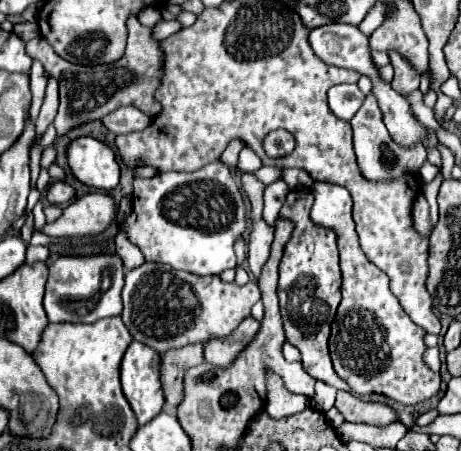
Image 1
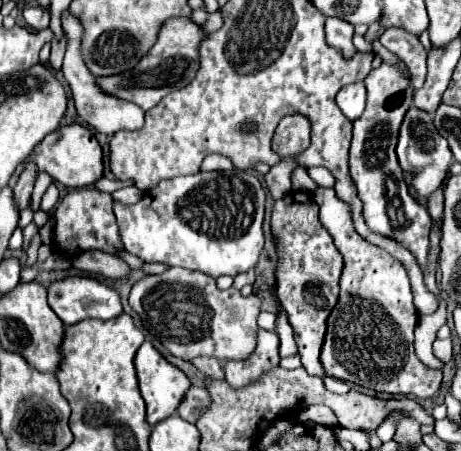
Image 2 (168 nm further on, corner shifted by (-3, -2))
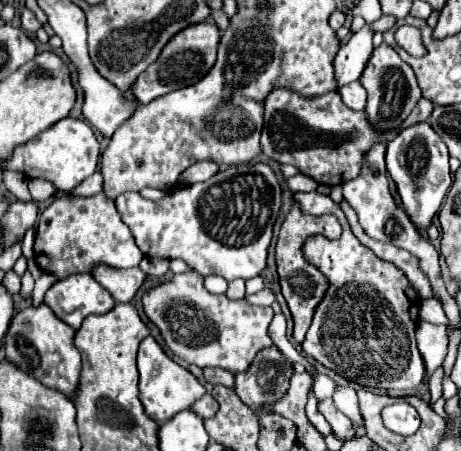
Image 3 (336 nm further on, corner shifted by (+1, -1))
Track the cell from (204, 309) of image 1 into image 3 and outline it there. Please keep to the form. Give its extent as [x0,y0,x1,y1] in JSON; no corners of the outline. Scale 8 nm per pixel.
[141,271,273,373]

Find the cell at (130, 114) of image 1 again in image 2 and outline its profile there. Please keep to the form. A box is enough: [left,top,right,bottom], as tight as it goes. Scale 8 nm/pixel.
[61,10,143,136]

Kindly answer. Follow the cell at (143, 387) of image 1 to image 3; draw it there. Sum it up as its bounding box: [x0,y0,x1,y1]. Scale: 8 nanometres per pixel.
[137,335,205,425]

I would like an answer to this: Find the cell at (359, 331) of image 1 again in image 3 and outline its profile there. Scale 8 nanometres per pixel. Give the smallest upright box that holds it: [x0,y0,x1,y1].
[295,191,425,389]

